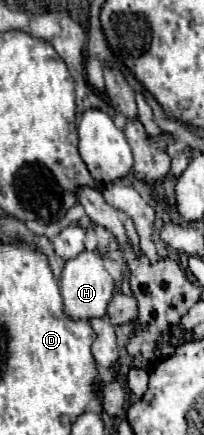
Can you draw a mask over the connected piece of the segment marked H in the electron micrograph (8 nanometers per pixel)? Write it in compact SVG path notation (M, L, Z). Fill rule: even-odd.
M84 250L82 254L66 262L60 278L60 294L64 298L64 310L70 320L104 318L108 302L112 300L112 292L114 292L114 280L104 268L104 258L98 252Z

